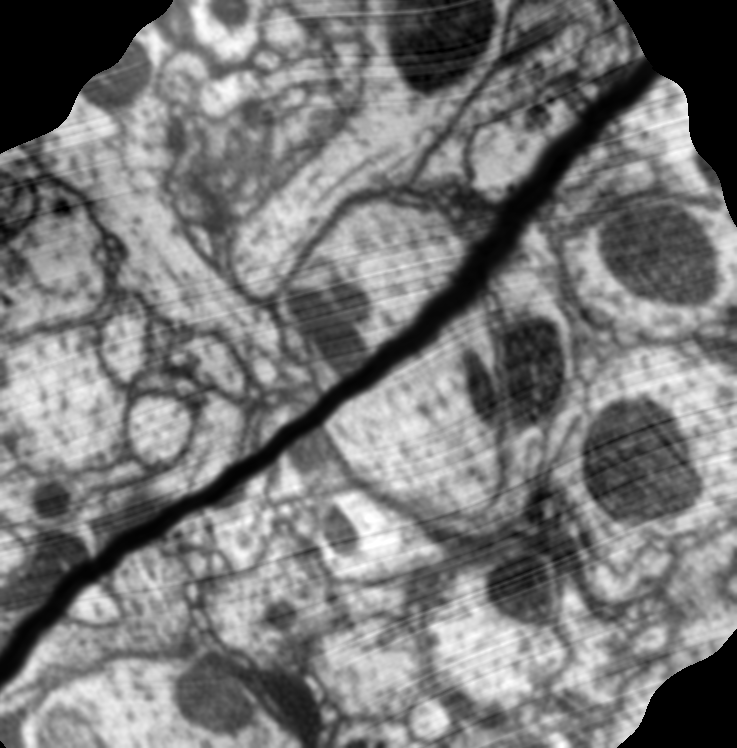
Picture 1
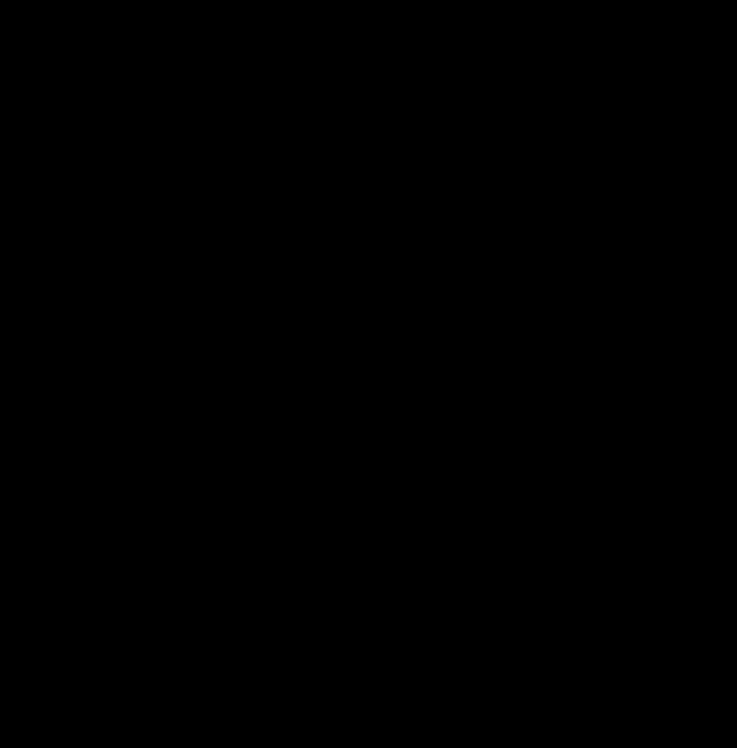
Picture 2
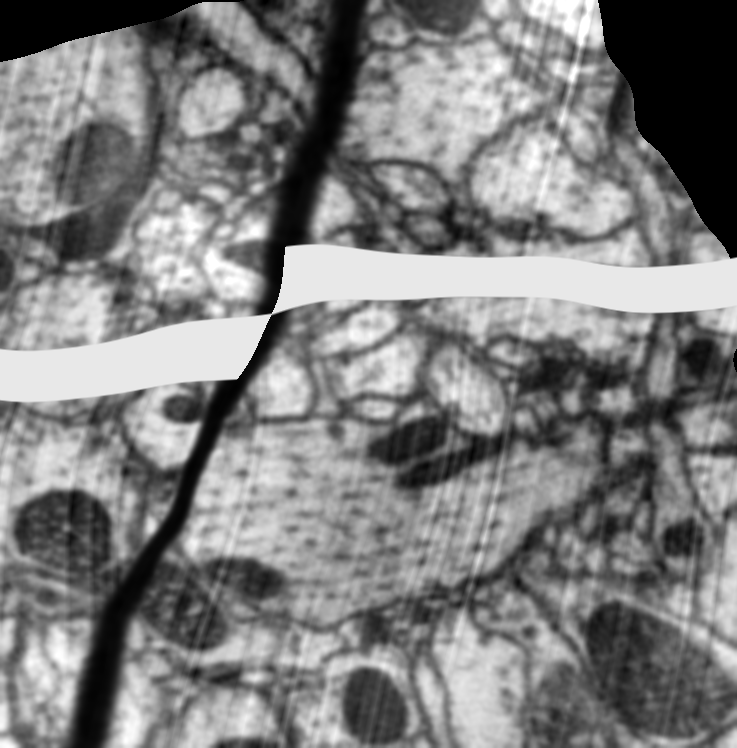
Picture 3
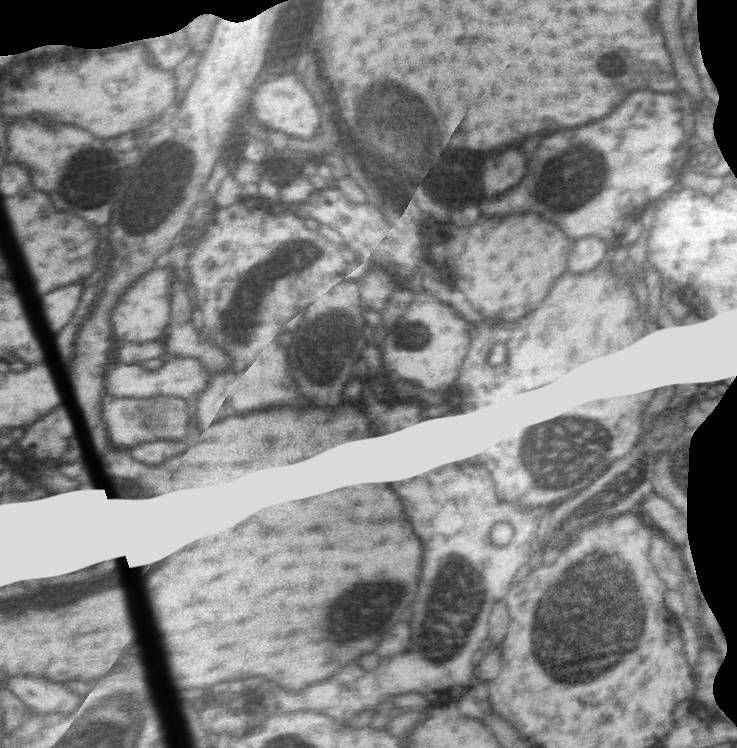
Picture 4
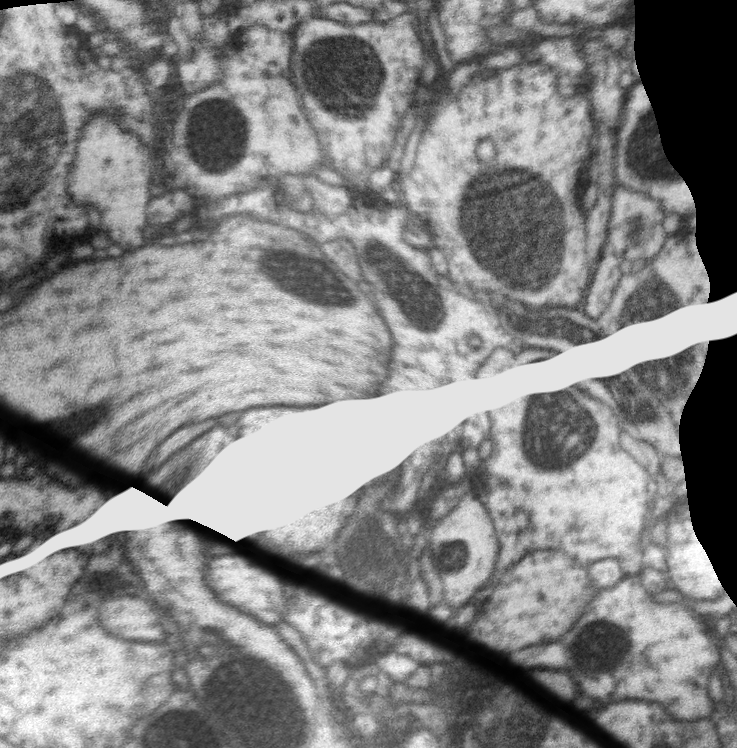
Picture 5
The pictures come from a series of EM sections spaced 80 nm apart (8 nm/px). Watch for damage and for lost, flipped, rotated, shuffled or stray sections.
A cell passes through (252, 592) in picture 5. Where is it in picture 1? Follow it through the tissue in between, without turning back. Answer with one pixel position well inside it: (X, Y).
(157, 429)

